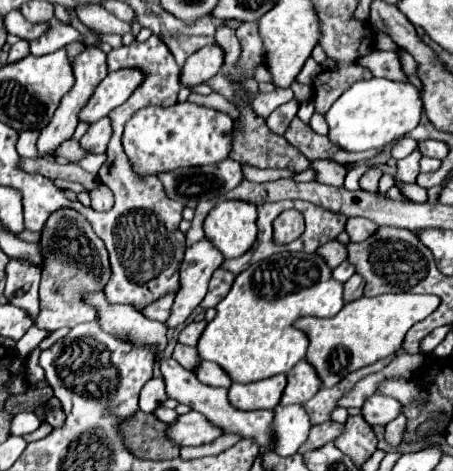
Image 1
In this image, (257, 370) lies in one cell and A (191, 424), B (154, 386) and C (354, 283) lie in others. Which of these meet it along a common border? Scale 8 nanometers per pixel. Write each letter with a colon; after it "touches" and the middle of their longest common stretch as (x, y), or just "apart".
A: apart
B: apart
C: touches (342, 293)

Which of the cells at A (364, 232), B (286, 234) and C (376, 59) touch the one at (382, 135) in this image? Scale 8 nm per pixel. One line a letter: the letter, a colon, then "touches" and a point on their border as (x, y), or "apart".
A: apart
B: apart
C: touches (389, 78)

